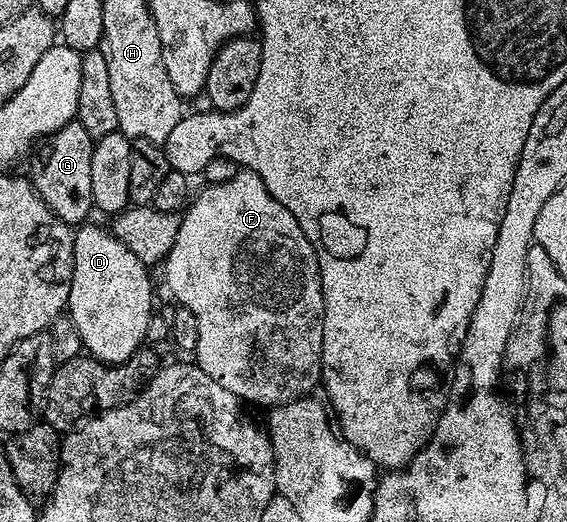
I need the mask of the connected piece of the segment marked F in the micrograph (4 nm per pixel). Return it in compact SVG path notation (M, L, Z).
M248 171L238 172L235 179L227 183L209 185L201 194L194 196L190 200L187 208L181 217L179 235L175 235L175 243L171 251L165 257L163 270L165 269L165 285L169 288L169 293L174 297L177 305L187 307L195 315L199 323L199 343L195 350L195 364L208 377L215 379L219 387L227 387L231 395L240 397L242 402L250 403L255 401L259 405L269 405L276 407L286 405L289 401L298 401L300 397L310 396L314 392L313 388L321 385L321 356L323 355L323 319L325 318L325 304L323 303L323 291L321 290L321 272L317 262L317 252L315 247L307 239L303 227L295 219L283 203L279 203L263 187L263 179L259 175Z

